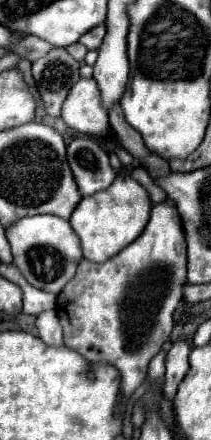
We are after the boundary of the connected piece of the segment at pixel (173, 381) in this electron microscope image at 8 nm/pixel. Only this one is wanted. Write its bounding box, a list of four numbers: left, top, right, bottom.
[163,342,191,404]

